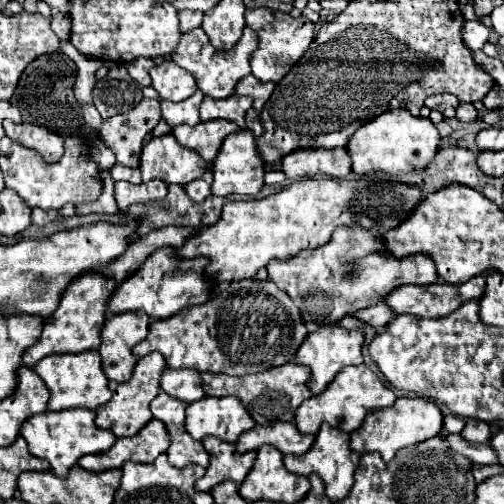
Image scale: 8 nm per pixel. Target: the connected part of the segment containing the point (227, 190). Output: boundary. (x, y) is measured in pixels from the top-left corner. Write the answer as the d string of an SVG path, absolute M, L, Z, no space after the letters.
M238 129L236 133L228 135L222 143L216 159L212 161L212 195L256 195L264 185L264 161L256 151L256 139L248 129Z

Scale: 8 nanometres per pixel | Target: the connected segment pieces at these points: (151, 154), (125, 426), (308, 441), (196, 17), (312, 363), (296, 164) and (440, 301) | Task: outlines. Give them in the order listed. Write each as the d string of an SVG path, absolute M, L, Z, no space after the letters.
M172 135L150 139L140 157L142 181L162 179L164 183L186 185L208 169L208 163L202 161L198 153L182 147Z
M148 353L146 357L138 359L138 365L134 369L134 375L126 383L114 383L110 381L112 399L96 409L96 427L112 431L116 437L132 437L136 435L150 419L150 401L160 393L160 375L166 369L166 359L160 353Z
M268 423L268 425L256 425L254 429L242 433L242 437L236 441L236 447L240 453L256 451L262 445L274 445L280 453L288 455L302 455L310 449L314 443L314 435L304 435L296 429L294 423Z
M178 11L180 15L180 31L190 31L202 25L202 13L198 11Z
M322 325L314 333L306 337L306 341L300 345L296 353L296 363L306 365L312 369L312 393L322 393L332 379L348 365L362 365L362 343L364 343L364 329L344 329L340 325Z
M296 149L284 157L282 171L290 181L314 175L346 177L352 173L352 161L346 149Z
M474 277L462 285L402 285L394 289L384 301L392 311L416 315L416 317L448 317L470 299L480 299L486 289L486 277Z

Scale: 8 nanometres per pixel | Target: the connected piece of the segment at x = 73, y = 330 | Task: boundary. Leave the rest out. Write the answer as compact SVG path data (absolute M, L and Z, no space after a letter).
M88 271L82 277L74 279L64 291L60 299L60 307L54 311L50 319L44 321L42 337L38 339L38 343L32 345L24 353L24 365L34 367L42 357L52 355L52 353L82 353L82 351L98 349L98 345L102 343L100 329L106 321L106 305L118 285L120 283L116 279L96 273L96 271Z

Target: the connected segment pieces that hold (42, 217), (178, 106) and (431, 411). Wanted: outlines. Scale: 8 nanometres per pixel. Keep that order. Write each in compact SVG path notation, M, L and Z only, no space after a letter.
M32 209L32 223L38 227L44 227L52 223L58 217L58 211L44 211L44 209Z
M198 89L190 99L182 101L182 103L162 101L162 117L164 117L166 123L172 125L172 127L174 127L174 125L180 125L180 123L198 125L198 123L200 123L198 109L200 109L202 97L204 97L204 93Z
M400 397L390 409L378 409L368 413L362 427L350 433L350 447L362 455L376 451L388 463L398 449L416 445L420 441L426 441L426 437L430 439L438 435L442 431L442 419L442 411L438 409L438 405L432 405L432 401L420 397Z

